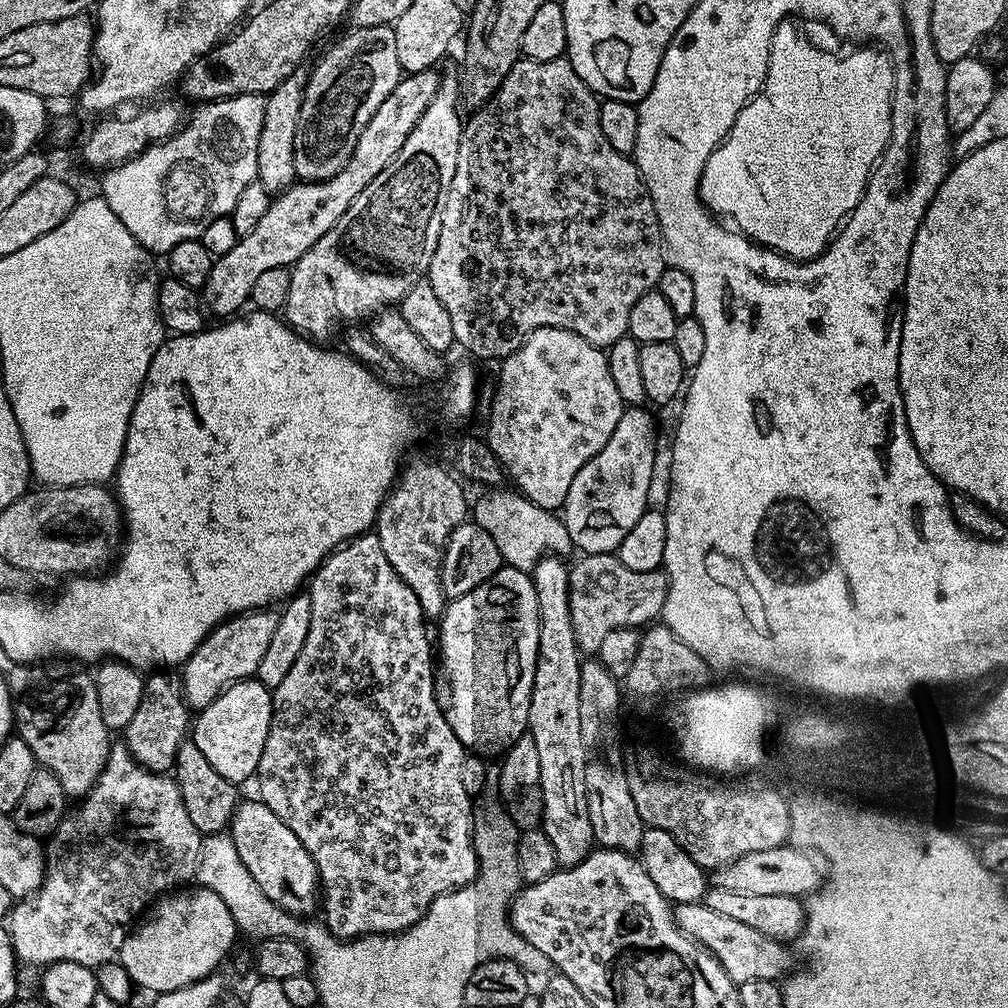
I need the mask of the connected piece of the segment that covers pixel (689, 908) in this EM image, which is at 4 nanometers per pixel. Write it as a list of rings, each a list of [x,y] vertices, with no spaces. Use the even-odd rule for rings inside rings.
[[[702,902],[675,905],[674,915],[676,925],[686,935],[693,936],[699,944],[709,948],[718,962],[722,962],[726,974],[730,974],[730,978],[738,986],[742,982],[755,982],[758,978],[780,982],[793,971],[792,952],[788,949],[791,947],[787,943],[772,940],[743,922],[717,914]]]

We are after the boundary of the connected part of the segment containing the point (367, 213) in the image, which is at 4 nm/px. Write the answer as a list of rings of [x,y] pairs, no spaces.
[[[441,75],[440,85],[434,98],[430,98],[430,104],[426,106],[426,110],[418,118],[418,124],[414,126],[414,130],[410,130],[410,138],[406,138],[406,142],[402,142],[402,150],[398,150],[398,154],[394,154],[392,161],[350,202],[349,208],[338,218],[334,226],[330,227],[330,230],[326,230],[326,234],[322,234],[322,238],[318,238],[318,242],[314,242],[314,246],[310,246],[310,250],[306,250],[306,254],[302,254],[302,258],[298,258],[296,264],[291,265],[290,290],[286,294],[282,316],[286,323],[296,329],[300,335],[307,336],[316,342],[327,341],[324,339],[332,331],[335,330],[336,332],[345,322],[364,322],[375,316],[376,313],[383,312],[389,306],[399,305],[400,299],[406,294],[406,290],[410,290],[410,286],[414,282],[425,279],[430,266],[430,258],[434,258],[434,246],[438,246],[438,230],[442,230],[442,210],[446,206],[446,194],[450,190],[450,178],[454,178],[454,166],[458,162],[458,146],[462,131],[461,104],[459,79],[455,75]]]

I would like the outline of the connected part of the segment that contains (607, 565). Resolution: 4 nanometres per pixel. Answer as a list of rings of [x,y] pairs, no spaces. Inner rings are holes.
[[[606,552],[584,554],[579,558],[576,565],[569,567],[568,589],[570,622],[574,622],[574,638],[581,653],[599,653],[606,634],[619,628],[639,629],[640,624],[647,625],[663,613],[668,593],[668,578],[663,571],[630,570],[630,566],[622,566],[619,555]]]

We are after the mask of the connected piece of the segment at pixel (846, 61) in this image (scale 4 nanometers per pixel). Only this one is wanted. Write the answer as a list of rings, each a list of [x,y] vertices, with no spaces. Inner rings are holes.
[[[791,19],[784,20],[774,30],[764,87],[749,100],[748,105],[738,114],[738,118],[734,118],[734,126],[727,129],[724,141],[716,145],[713,152],[708,153],[708,161],[700,179],[700,200],[703,201],[705,208],[717,217],[729,216],[733,220],[731,223],[756,244],[772,248],[792,260],[801,261],[813,260],[815,256],[824,253],[832,243],[832,237],[858,206],[868,185],[868,177],[883,156],[892,133],[892,92],[896,89],[896,72],[892,68],[892,60],[887,52],[876,46],[857,47],[860,48],[857,52],[844,57],[823,56],[814,45],[808,44],[806,37],[800,36],[799,30],[792,23]]]

